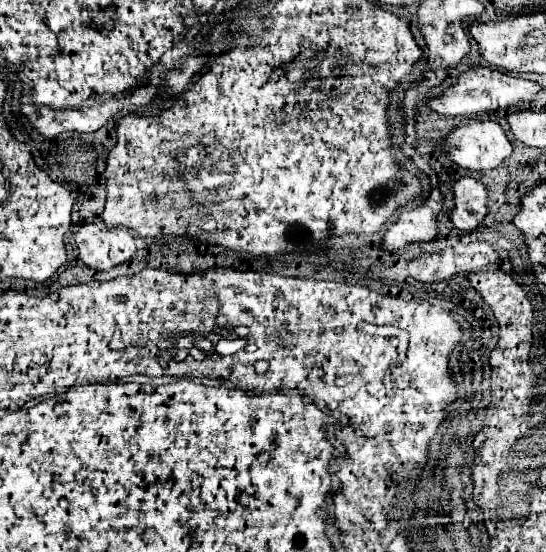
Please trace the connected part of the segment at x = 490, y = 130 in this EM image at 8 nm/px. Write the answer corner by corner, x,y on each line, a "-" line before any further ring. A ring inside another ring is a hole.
472,120
472,122
460,124
450,134
446,134
440,140
440,148
436,152
438,154
446,154
448,160
458,164
460,168
474,170
474,172
488,172
488,170
494,170
496,166
500,166
506,158
510,158
512,156
512,148
514,146
512,146
510,138
506,136
506,132
502,130
500,124

